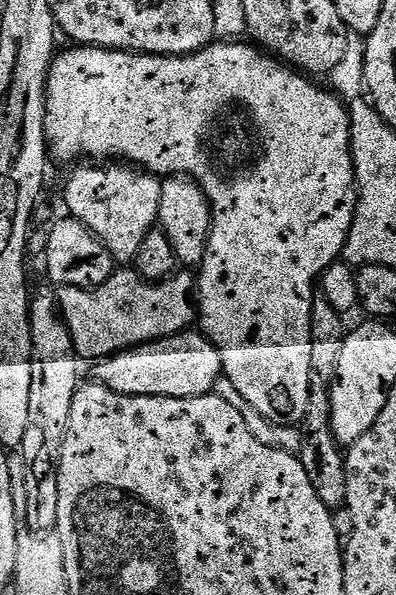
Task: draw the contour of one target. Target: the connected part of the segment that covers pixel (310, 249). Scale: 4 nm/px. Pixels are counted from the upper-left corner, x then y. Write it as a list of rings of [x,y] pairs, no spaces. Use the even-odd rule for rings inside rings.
[[[215,41],[215,42],[213,42],[213,43],[211,43],[211,44],[210,44],[210,46],[208,46],[208,47],[206,47],[206,48],[204,48],[204,50],[203,50],[203,51],[195,51],[195,52],[194,52],[194,54],[193,54],[193,55],[176,55],[176,56],[172,56],[172,55],[144,55],[144,54],[141,54],[141,53],[135,53],[135,52],[132,52],[132,51],[111,51],[111,50],[110,50],[110,48],[108,48],[108,47],[96,47],[96,46],[93,46],[93,45],[78,45],[78,46],[75,46],[75,47],[74,47],[74,48],[73,48],[73,49],[74,49],[74,50],[75,50],[75,51],[66,51],[66,52],[64,52],[64,53],[63,53],[63,55],[62,55],[62,52],[61,52],[61,54],[59,54],[59,55],[58,55],[58,56],[57,56],[57,58],[55,58],[55,60],[54,60],[54,62],[53,62],[53,63],[51,63],[51,65],[50,65],[50,75],[49,75],[49,77],[47,77],[47,78],[46,78],[46,138],[47,138],[47,140],[48,140],[48,151],[49,151],[49,154],[50,154],[50,155],[51,155],[51,156],[53,156],[53,158],[54,158],[54,155],[55,155],[55,157],[56,157],[56,158],[58,158],[58,159],[59,159],[59,161],[60,161],[60,162],[62,162],[62,163],[70,163],[70,162],[71,162],[71,163],[70,163],[70,164],[73,164],[73,163],[74,163],[74,162],[75,162],[75,161],[78,161],[78,160],[74,160],[74,161],[73,161],[73,159],[78,159],[78,158],[80,158],[80,157],[81,157],[81,155],[82,155],[82,154],[86,154],[86,155],[95,155],[95,157],[96,157],[96,158],[98,158],[98,159],[95,159],[95,160],[98,160],[98,161],[106,161],[106,160],[109,160],[109,159],[106,159],[106,158],[108,158],[108,157],[109,157],[109,155],[119,155],[119,157],[120,157],[120,158],[122,158],[122,159],[119,159],[119,160],[122,160],[122,161],[125,161],[125,162],[126,162],[126,163],[127,163],[127,164],[130,164],[130,165],[133,165],[133,166],[135,166],[135,167],[137,167],[137,168],[139,168],[139,169],[141,169],[141,170],[143,170],[143,171],[148,171],[148,172],[150,172],[150,174],[152,174],[152,175],[156,175],[156,176],[159,176],[159,177],[185,177],[185,178],[187,178],[187,179],[189,179],[189,180],[191,180],[191,181],[193,181],[193,182],[195,182],[195,183],[197,183],[197,185],[198,185],[198,187],[199,187],[199,188],[200,188],[200,189],[201,189],[201,190],[202,190],[202,192],[203,192],[203,193],[204,193],[204,194],[205,194],[205,195],[206,195],[206,199],[207,199],[207,201],[209,201],[209,203],[210,203],[210,218],[211,218],[211,221],[210,221],[210,242],[209,242],[209,243],[207,243],[207,244],[206,244],[206,256],[204,256],[204,258],[202,258],[202,261],[201,261],[201,264],[200,264],[200,270],[202,270],[202,272],[200,272],[200,273],[199,273],[199,272],[197,272],[197,275],[196,275],[196,315],[197,315],[197,318],[198,318],[198,315],[199,315],[199,317],[200,317],[200,318],[202,318],[202,327],[203,327],[203,328],[202,328],[202,327],[201,327],[201,330],[202,330],[202,331],[203,331],[203,332],[204,332],[204,334],[205,334],[205,336],[206,336],[206,338],[207,338],[207,339],[209,339],[209,340],[210,340],[210,342],[211,342],[211,343],[213,343],[213,344],[214,344],[214,347],[215,347],[215,348],[216,348],[216,349],[217,349],[217,351],[218,351],[218,352],[219,352],[219,353],[220,353],[220,357],[221,357],[221,358],[222,358],[222,370],[223,370],[223,372],[224,372],[224,375],[225,375],[225,378],[227,378],[227,379],[230,379],[230,380],[231,380],[231,381],[232,381],[232,385],[236,385],[236,389],[240,389],[240,397],[244,397],[244,401],[248,401],[248,405],[253,405],[253,406],[254,406],[254,407],[255,407],[255,408],[256,408],[256,409],[257,409],[257,411],[259,411],[259,412],[260,412],[260,413],[264,413],[264,417],[268,417],[268,421],[272,421],[272,422],[273,422],[273,423],[275,423],[275,424],[276,424],[276,425],[284,425],[284,426],[285,426],[285,427],[293,427],[293,426],[295,426],[295,425],[298,425],[298,424],[301,424],[301,421],[302,421],[302,419],[303,419],[303,417],[305,417],[305,415],[306,415],[306,414],[307,414],[307,413],[308,413],[308,401],[309,401],[309,400],[310,400],[310,370],[311,370],[311,369],[312,369],[312,333],[311,333],[311,332],[310,332],[310,322],[311,322],[311,321],[312,321],[312,309],[313,309],[313,308],[314,308],[314,301],[315,301],[315,298],[316,298],[316,284],[317,284],[317,283],[318,283],[318,282],[319,282],[319,280],[321,280],[321,277],[322,277],[322,275],[323,275],[323,273],[324,273],[324,272],[326,272],[326,271],[327,271],[327,270],[328,270],[328,268],[329,268],[329,267],[331,267],[331,265],[333,265],[333,264],[334,264],[334,263],[337,263],[337,262],[339,262],[339,259],[340,259],[340,256],[341,256],[341,255],[342,255],[342,254],[343,254],[343,252],[345,252],[345,249],[346,249],[346,238],[347,238],[347,237],[349,237],[349,236],[350,236],[350,230],[351,230],[351,229],[352,229],[352,225],[353,225],[353,224],[354,224],[354,217],[355,217],[355,215],[357,215],[357,214],[358,214],[358,204],[359,204],[359,202],[360,202],[360,192],[359,192],[359,189],[358,189],[358,185],[357,185],[357,182],[356,182],[356,180],[355,180],[355,178],[354,178],[354,156],[353,156],[353,154],[352,154],[352,115],[351,115],[351,112],[349,112],[349,113],[348,113],[348,112],[346,112],[346,107],[347,107],[347,104],[346,104],[346,103],[345,103],[345,102],[343,102],[343,100],[342,100],[342,99],[341,99],[341,98],[339,98],[339,96],[338,96],[338,95],[337,95],[337,94],[335,94],[335,92],[334,92],[334,91],[333,91],[333,90],[330,90],[330,89],[327,89],[327,91],[325,91],[325,89],[324,89],[324,88],[322,88],[322,87],[317,87],[317,85],[316,85],[316,84],[314,84],[314,83],[309,83],[309,81],[310,81],[310,82],[314,82],[314,81],[311,81],[311,80],[310,80],[310,79],[309,79],[309,78],[307,78],[307,76],[306,76],[306,75],[305,75],[305,74],[302,74],[302,73],[299,73],[299,72],[298,72],[298,71],[297,71],[297,70],[294,70],[294,69],[291,69],[291,68],[290,68],[290,67],[289,67],[289,66],[286,66],[286,65],[283,65],[283,64],[282,64],[282,63],[281,63],[281,62],[279,62],[279,60],[278,60],[278,59],[277,59],[277,58],[274,58],[274,57],[271,57],[271,56],[270,56],[270,55],[269,55],[269,54],[267,54],[267,52],[266,52],[266,51],[265,51],[265,50],[262,50],[262,49],[259,49],[259,48],[258,48],[258,47],[257,47],[257,46],[254,46],[254,45],[251,45],[251,44],[250,44],[250,43],[249,43],[249,42],[246,42],[246,41]]]

